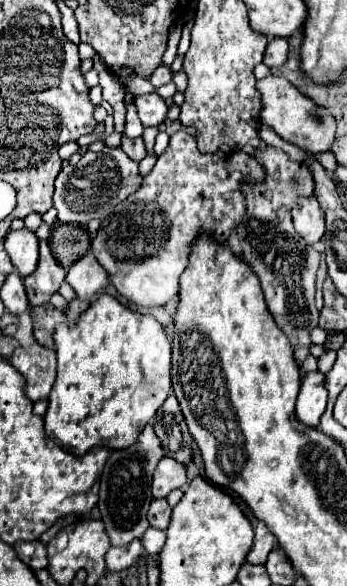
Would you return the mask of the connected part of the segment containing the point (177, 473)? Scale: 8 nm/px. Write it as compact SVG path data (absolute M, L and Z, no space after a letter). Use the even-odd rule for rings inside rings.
M160 459L152 475L152 497L164 499L172 489L178 489L186 483L186 467L174 459Z

